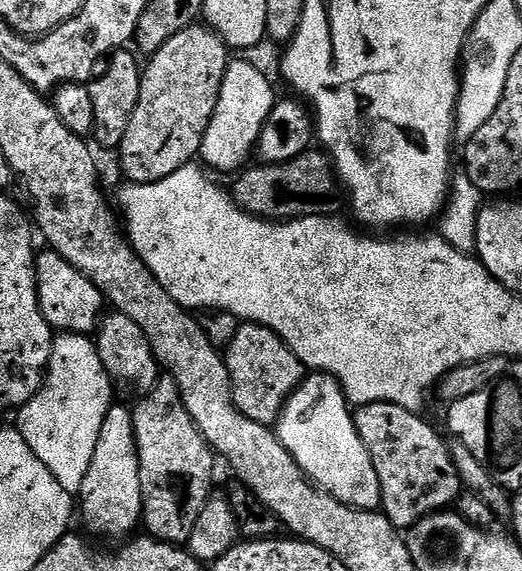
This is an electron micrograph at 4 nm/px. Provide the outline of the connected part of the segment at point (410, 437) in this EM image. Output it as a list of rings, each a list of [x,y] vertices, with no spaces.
[[[373,402],[367,406],[359,406],[353,411],[354,427],[364,444],[368,448],[368,456],[376,468],[376,476],[380,480],[382,489],[381,509],[386,519],[399,531],[405,532],[415,526],[421,518],[429,514],[445,511],[458,498],[458,493],[463,493],[464,485],[457,472],[456,464],[450,458],[450,447],[442,438],[425,422],[421,413],[405,410],[391,402]]]

